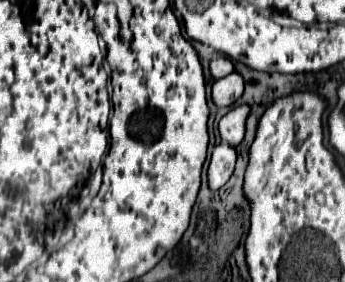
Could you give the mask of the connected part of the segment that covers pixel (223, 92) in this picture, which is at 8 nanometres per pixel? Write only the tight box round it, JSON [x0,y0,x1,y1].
[212,73,244,107]

